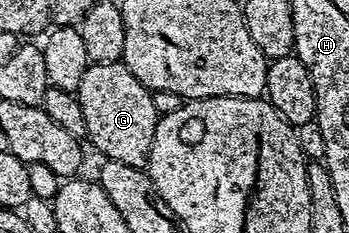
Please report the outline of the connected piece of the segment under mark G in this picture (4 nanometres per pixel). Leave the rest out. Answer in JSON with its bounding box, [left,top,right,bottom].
[76,63,160,168]

